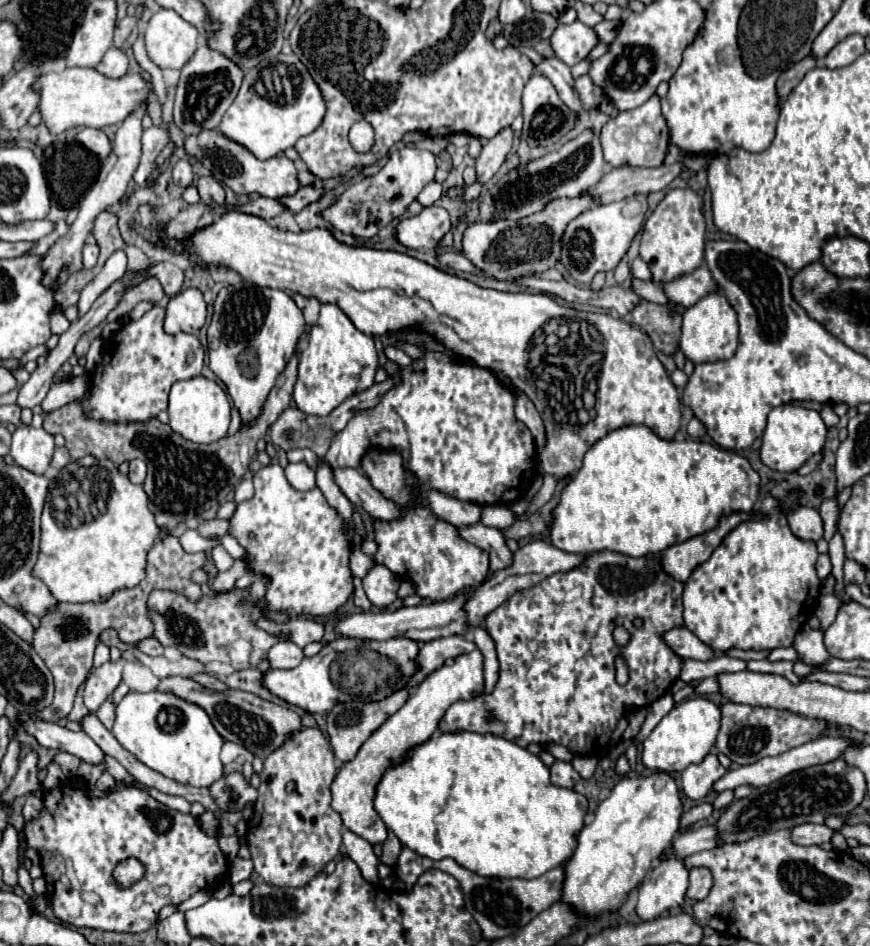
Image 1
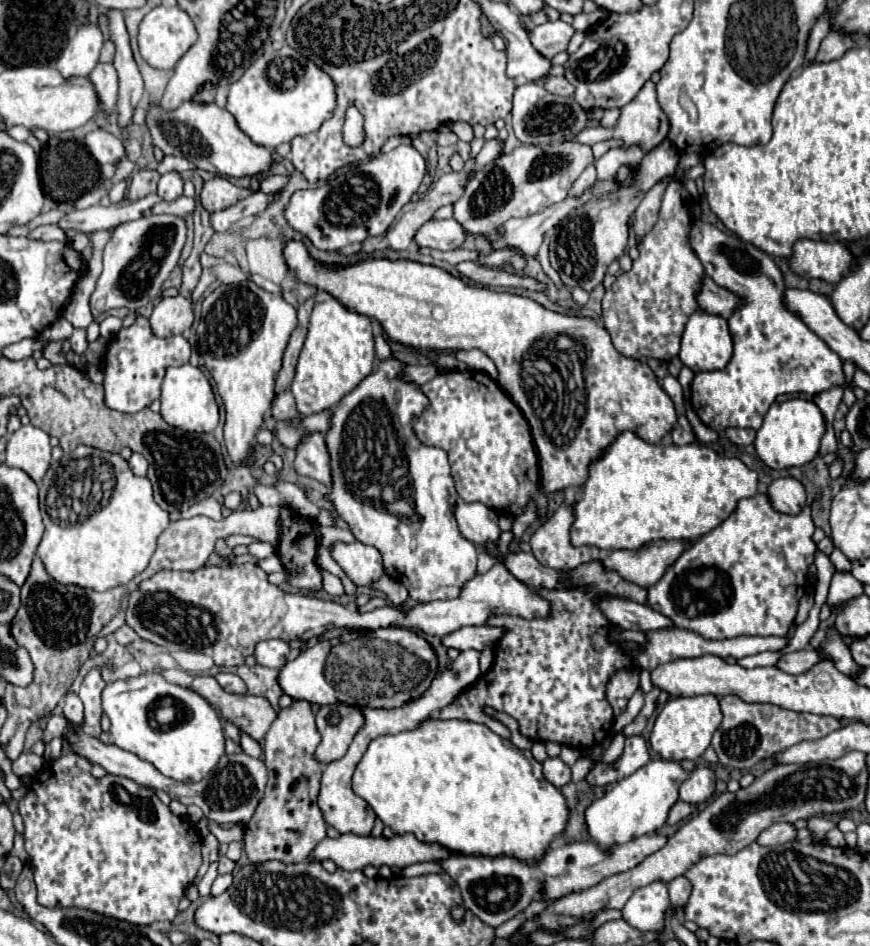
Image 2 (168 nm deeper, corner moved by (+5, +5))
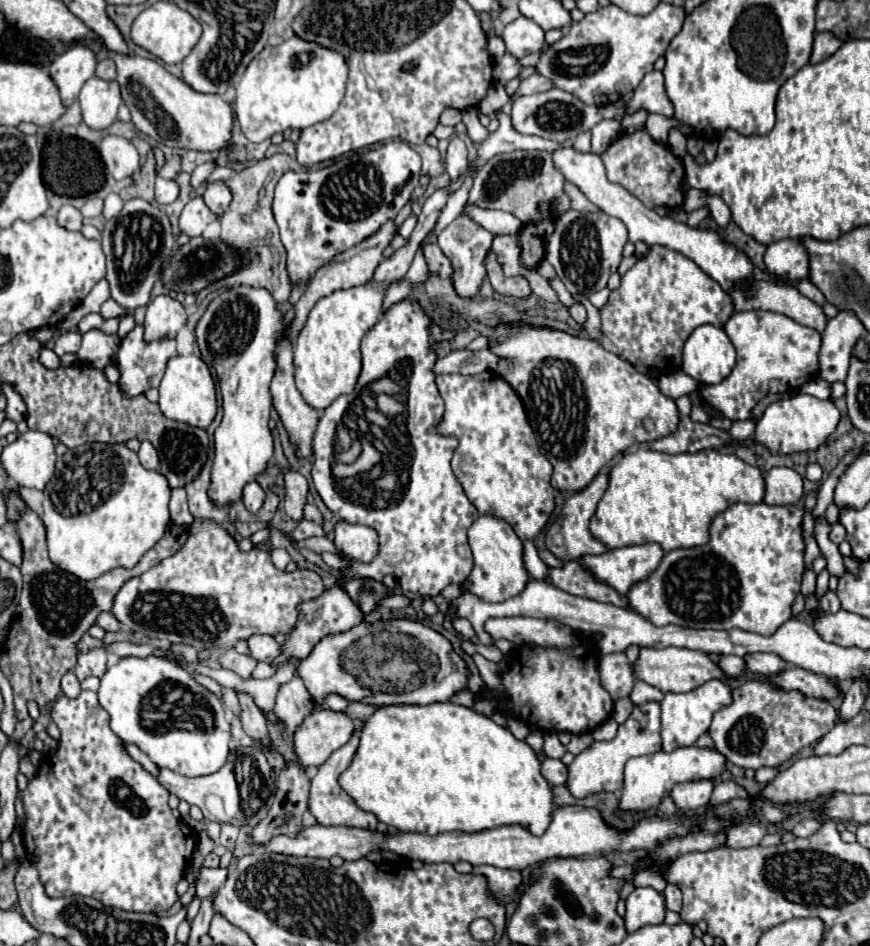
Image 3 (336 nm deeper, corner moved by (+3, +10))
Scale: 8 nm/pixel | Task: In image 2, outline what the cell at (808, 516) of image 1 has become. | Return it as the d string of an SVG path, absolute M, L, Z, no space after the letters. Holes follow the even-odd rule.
M785 476L785 478L777 478L769 484L767 498L771 500L771 506L777 512L797 514L805 506L807 494L805 494L803 484L797 478Z

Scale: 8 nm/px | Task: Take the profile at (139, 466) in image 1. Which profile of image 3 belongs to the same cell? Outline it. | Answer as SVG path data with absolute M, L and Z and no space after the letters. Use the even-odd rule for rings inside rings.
M149 441L141 443L141 449L139 449L137 455L139 455L139 461L145 469L157 469L159 467L159 455L157 455L155 447Z

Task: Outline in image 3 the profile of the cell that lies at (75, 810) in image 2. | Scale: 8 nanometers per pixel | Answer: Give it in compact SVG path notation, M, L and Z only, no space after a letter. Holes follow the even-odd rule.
M81 691L81 695L77 699L67 699L67 697L57 699L57 703L53 705L53 711L51 711L51 721L61 729L59 745L57 745L57 749L51 757L43 759L35 779L31 779L27 789L23 791L23 805L25 805L25 815L27 815L27 821L25 821L25 827L23 827L25 851L27 851L27 859L39 869L45 893L49 897L65 897L65 895L93 897L93 899L97 899L97 901L101 901L109 907L117 907L117 909L123 909L123 911L163 913L163 911L171 909L173 903L179 901L177 883L183 879L185 869L187 869L187 865L193 857L193 851L197 847L197 833L189 825L185 825L183 821L173 817L171 807L167 805L169 791L165 791L165 787L161 787L151 773L147 773L139 763L135 763L125 753L125 749L121 749L119 737L109 727L109 713L99 705L95 691Z

